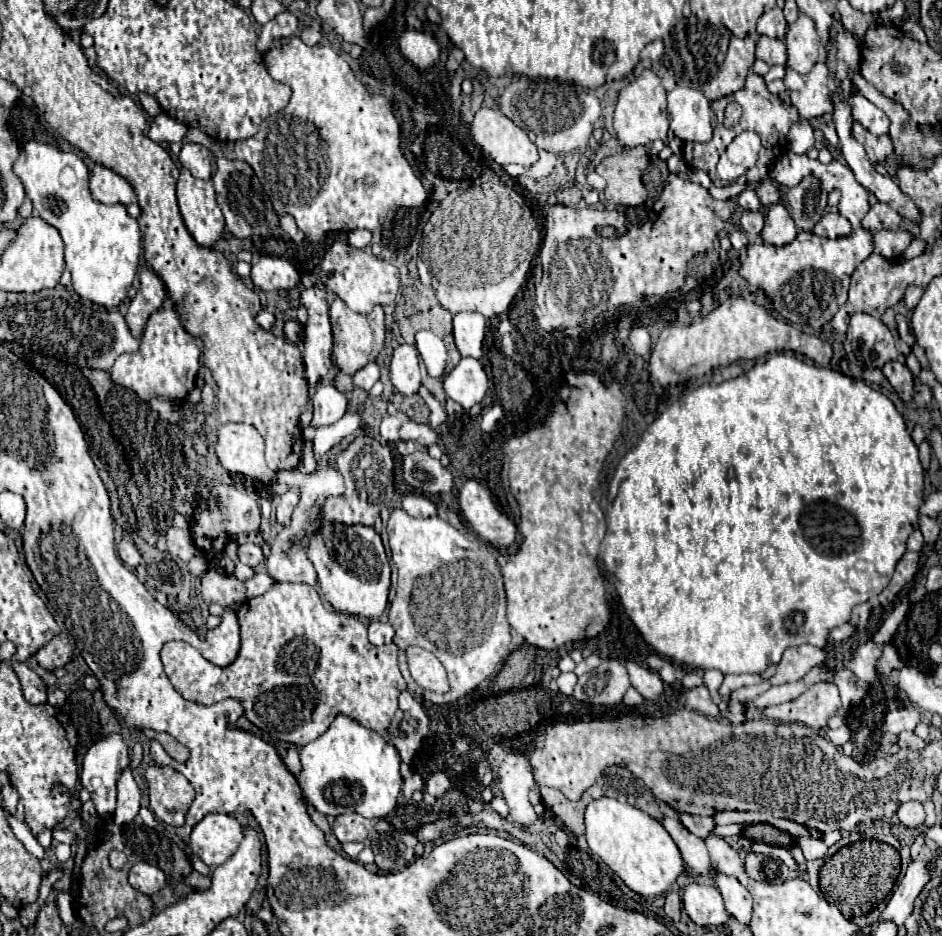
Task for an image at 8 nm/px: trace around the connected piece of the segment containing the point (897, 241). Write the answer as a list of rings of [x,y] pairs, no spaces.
[[[884,229],[874,233],[874,253],[886,259],[898,259],[902,251],[910,245],[912,233],[904,229]]]

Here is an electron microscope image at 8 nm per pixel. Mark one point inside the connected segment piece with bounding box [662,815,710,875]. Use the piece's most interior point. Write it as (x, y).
(693, 850)

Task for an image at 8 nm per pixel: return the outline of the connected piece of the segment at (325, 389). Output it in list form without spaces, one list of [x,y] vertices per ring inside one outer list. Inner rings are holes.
[[[320,383],[312,397],[314,419],[312,425],[332,425],[346,413],[346,395],[332,383]]]

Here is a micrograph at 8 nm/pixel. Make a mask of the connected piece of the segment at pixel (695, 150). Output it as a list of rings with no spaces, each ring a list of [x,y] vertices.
[[[686,143],[684,145],[684,161],[688,163],[688,167],[694,169],[702,169],[710,175],[714,185],[722,185],[716,179],[716,161],[718,161],[718,151],[712,143]]]

